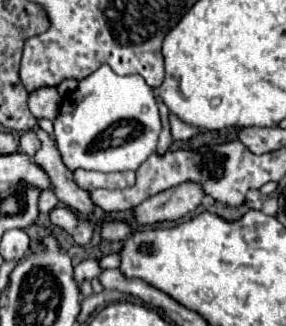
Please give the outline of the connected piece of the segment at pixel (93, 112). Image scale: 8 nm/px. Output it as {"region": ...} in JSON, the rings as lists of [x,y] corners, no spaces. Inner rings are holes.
{"region":[[[101,65],[89,77],[81,79],[77,89],[63,97],[59,115],[55,117],[55,143],[69,171],[79,167],[95,169],[103,173],[135,171],[149,155],[155,153],[157,137],[161,131],[161,119],[153,89],[141,75],[117,75],[109,65]]]}

